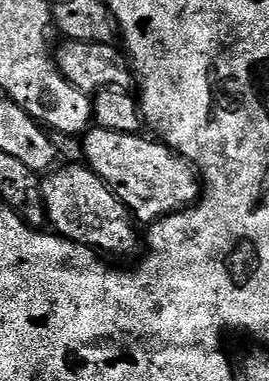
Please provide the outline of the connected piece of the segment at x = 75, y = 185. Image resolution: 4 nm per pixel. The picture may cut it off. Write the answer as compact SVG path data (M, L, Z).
M88 165L61 166L46 174L41 184L47 221L51 227L53 225L52 230L64 239L70 239L80 247L91 247L98 253L135 254L138 224L125 202Z

